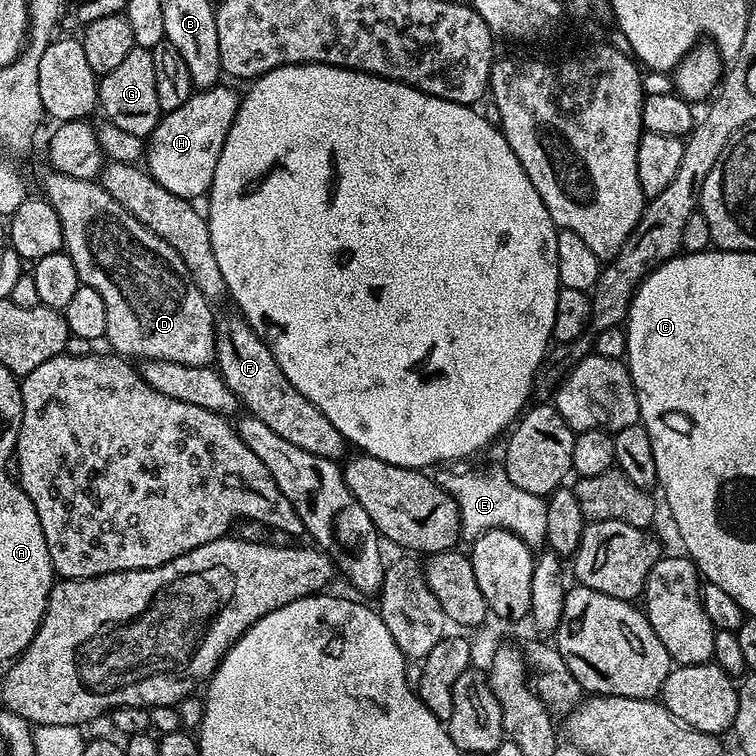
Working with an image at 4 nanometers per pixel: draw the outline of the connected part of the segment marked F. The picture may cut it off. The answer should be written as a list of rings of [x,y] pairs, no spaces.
[[[232,312],[216,316],[214,367],[226,386],[230,386],[230,390],[236,395],[243,411],[266,422],[266,426],[274,430],[274,434],[286,438],[286,442],[291,442],[293,446],[310,450],[310,454],[318,454],[318,458],[339,461],[345,455],[344,435],[334,426],[334,422],[330,422],[330,418],[326,418],[326,414],[322,414],[322,410],[318,410],[318,406],[314,406],[302,394],[298,394],[298,390],[294,390],[290,378],[282,374],[274,354],[261,342],[259,334],[248,325],[243,316]]]

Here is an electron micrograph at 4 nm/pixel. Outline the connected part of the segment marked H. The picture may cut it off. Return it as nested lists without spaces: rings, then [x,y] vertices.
[[[213,86],[203,90],[193,91],[190,99],[182,102],[178,110],[163,113],[158,126],[146,140],[146,171],[160,186],[164,186],[171,194],[191,202],[207,197],[214,182],[214,170],[218,166],[218,158],[222,154],[222,146],[226,142],[226,134],[230,134],[230,126],[236,117],[236,111],[241,97],[236,96],[232,88]]]

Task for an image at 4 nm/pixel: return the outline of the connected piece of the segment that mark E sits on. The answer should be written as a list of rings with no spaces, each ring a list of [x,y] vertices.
[[[441,467],[433,473],[433,480],[440,489],[446,490],[454,498],[459,508],[461,537],[474,541],[490,529],[506,529],[516,534],[531,548],[541,547],[546,534],[547,501],[538,495],[529,494],[511,482],[503,467],[488,472],[454,472],[449,467]]]

